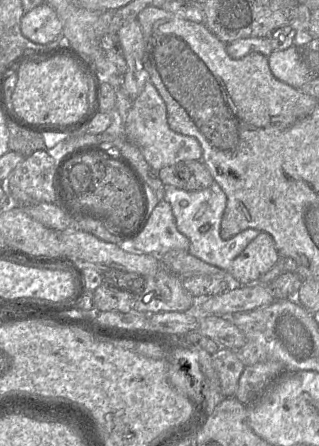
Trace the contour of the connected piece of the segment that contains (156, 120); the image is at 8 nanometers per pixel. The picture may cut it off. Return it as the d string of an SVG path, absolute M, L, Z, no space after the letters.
M151 81L133 101L125 122L125 136L139 147L145 160L157 171L181 161L202 160L202 148L198 140L176 133L169 127L166 104Z

